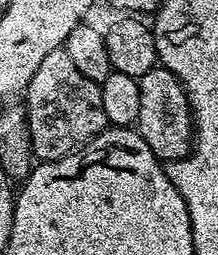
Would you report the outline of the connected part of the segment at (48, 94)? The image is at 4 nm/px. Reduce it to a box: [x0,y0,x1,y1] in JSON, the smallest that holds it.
[25,48,108,162]

